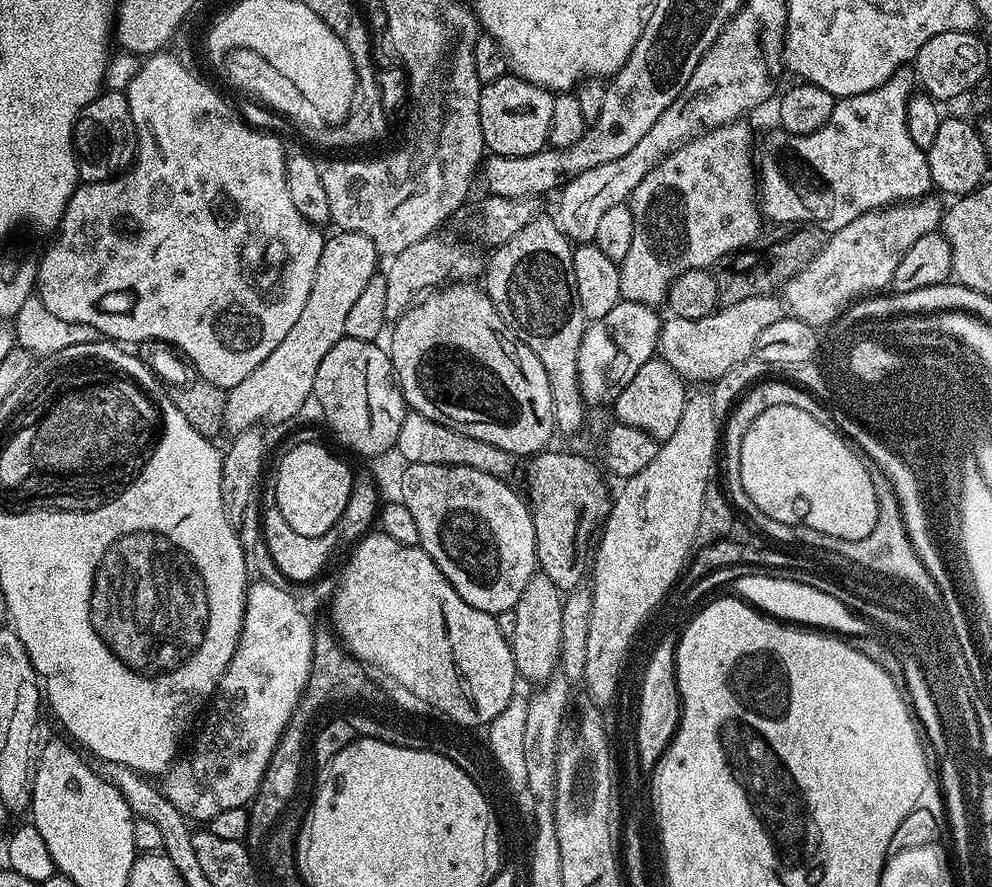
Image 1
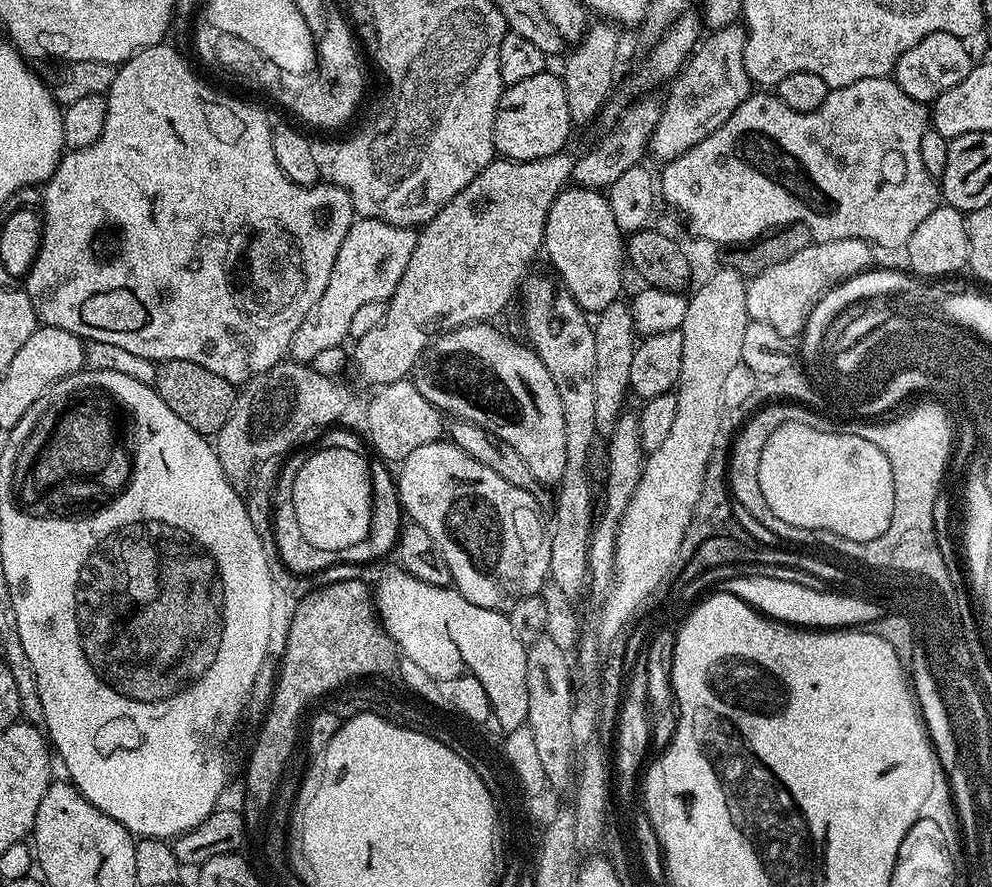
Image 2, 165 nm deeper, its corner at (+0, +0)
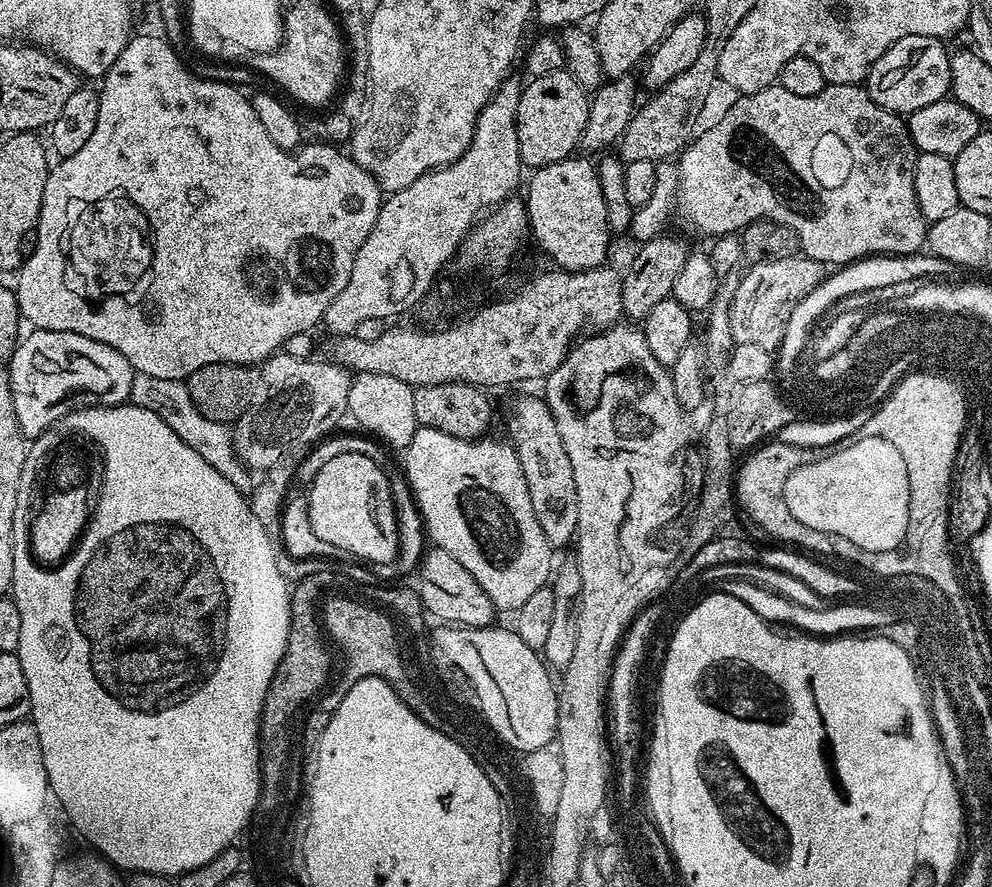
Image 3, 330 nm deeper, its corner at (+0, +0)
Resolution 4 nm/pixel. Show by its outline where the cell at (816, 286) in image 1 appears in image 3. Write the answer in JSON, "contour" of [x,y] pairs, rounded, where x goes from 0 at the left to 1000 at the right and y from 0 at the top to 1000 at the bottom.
{"contour":[[[809,286],[788,291],[784,295],[760,298],[746,312],[735,347],[736,377],[742,388],[768,390],[768,395],[781,398],[792,377],[792,363],[800,354],[800,345],[830,318],[832,299]]]}

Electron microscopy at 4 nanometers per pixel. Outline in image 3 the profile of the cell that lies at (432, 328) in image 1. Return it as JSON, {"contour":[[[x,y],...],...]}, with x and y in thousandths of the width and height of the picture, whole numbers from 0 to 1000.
{"contour":[[[543,445],[522,448],[512,474],[510,492],[522,512],[526,534],[530,534],[538,584],[542,584],[546,602],[550,602],[557,619],[565,620],[572,613],[574,617],[581,608],[583,552],[579,552],[579,530],[575,525],[571,503],[567,503],[567,489],[563,489],[563,480],[558,480],[552,454]]]}

